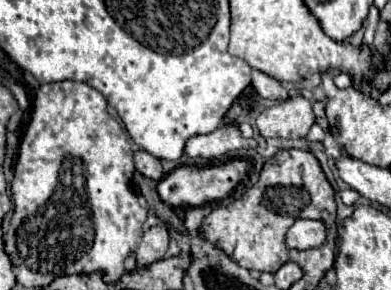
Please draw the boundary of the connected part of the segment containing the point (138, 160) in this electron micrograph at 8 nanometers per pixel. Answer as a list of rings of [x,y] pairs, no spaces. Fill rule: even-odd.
[[[137,150],[137,152],[133,154],[133,160],[135,160],[135,168],[137,168],[143,176],[147,176],[147,178],[151,178],[151,180],[161,180],[161,178],[163,178],[161,162],[159,162],[155,156],[151,156],[149,152]]]

